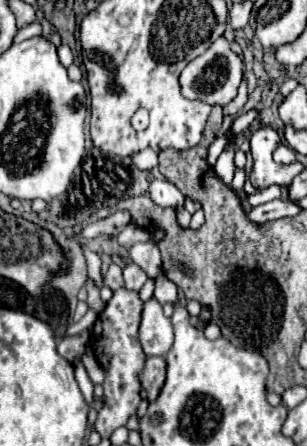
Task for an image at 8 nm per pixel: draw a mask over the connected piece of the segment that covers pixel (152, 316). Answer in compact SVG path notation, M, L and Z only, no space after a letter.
M156 298L146 300L142 306L138 340L146 356L164 356L172 346L172 340L174 340L172 324L170 324L170 318L164 316L162 306Z

